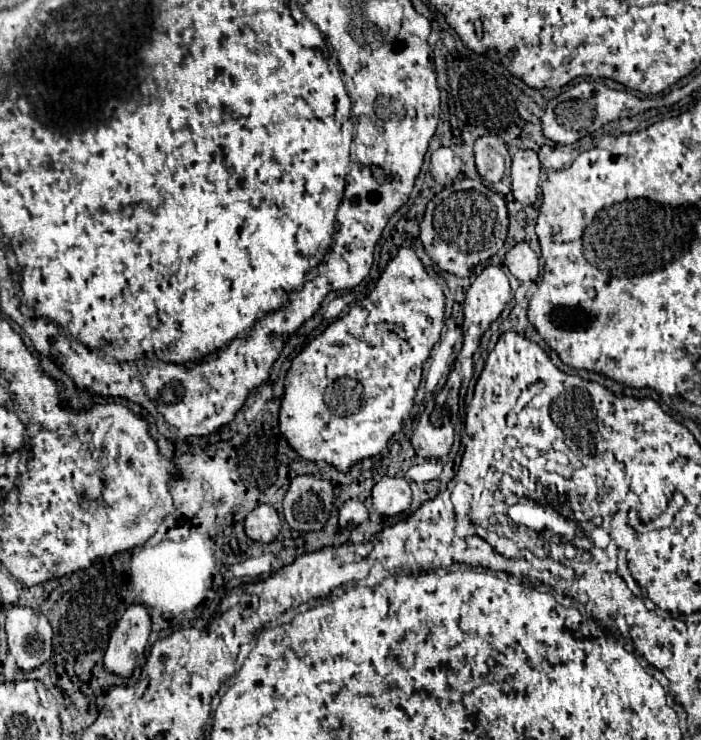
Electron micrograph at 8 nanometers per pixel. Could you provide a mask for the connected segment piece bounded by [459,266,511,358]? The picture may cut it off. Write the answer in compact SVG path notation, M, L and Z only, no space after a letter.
M487 266L477 278L475 282L469 286L469 290L465 292L465 302L463 302L463 312L465 312L465 320L463 320L463 348L461 348L461 358L469 358L475 354L475 350L479 348L479 340L481 334L491 326L493 320L499 318L499 314L503 312L503 308L507 306L507 302L511 300L511 288L509 288L509 280L505 276L505 272L497 266Z

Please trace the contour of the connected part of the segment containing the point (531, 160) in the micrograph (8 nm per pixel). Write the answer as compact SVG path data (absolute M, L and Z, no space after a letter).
M517 150L511 166L511 192L517 202L531 206L537 200L541 164L537 152Z

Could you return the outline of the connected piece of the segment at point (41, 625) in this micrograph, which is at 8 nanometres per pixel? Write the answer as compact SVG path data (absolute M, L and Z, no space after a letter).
M13 606L7 610L5 632L19 670L31 672L51 658L51 626L43 614Z

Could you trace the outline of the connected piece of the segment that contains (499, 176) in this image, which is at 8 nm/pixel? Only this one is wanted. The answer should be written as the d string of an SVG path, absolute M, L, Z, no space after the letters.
M481 136L474 144L474 158L477 164L477 172L487 184L497 184L503 180L505 172L505 158L507 158L507 146L505 142L495 136Z

